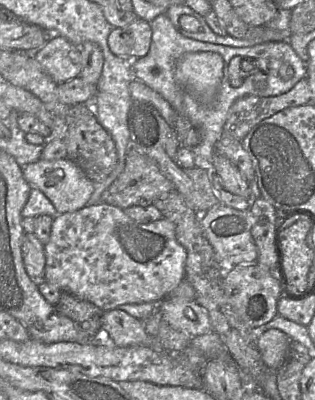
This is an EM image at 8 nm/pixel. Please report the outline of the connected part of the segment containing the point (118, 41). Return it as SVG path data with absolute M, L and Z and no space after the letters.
M137 18L125 27L112 29L108 36L108 46L115 55L132 61L147 55L151 37L150 23Z

